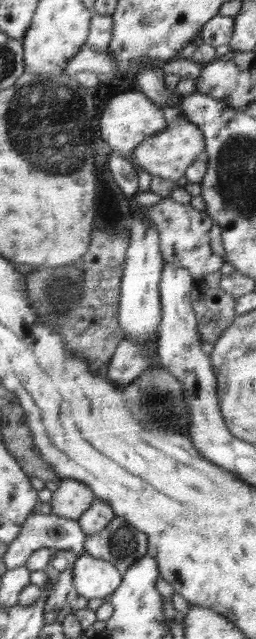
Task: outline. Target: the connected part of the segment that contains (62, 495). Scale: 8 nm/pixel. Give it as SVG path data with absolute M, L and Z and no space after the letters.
M65 478L59 480L59 487L52 493L50 502L53 513L79 520L94 500L93 491L85 483L77 479Z

